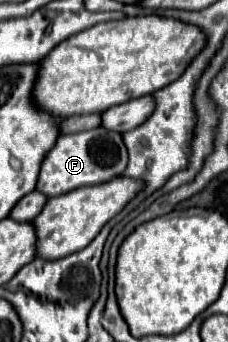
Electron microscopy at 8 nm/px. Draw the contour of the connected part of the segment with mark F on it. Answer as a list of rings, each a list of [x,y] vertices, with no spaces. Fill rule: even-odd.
[[[100,126],[86,132],[62,134],[58,138],[58,144],[46,154],[46,160],[42,162],[36,190],[44,192],[48,198],[60,196],[80,186],[108,182],[114,176],[120,176],[126,170],[126,166],[128,166],[128,150],[120,132]]]

